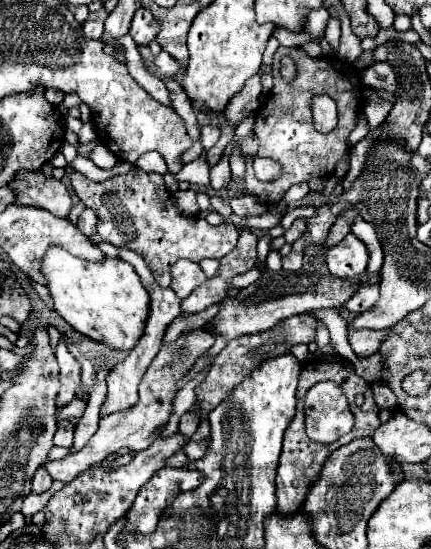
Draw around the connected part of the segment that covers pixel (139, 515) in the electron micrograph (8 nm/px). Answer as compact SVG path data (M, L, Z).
M163 467L159 469L149 483L139 491L133 507L127 513L127 523L123 525L121 533L153 533L157 527L161 511L179 491L195 489L201 483L201 473L187 471L187 469L171 469Z

